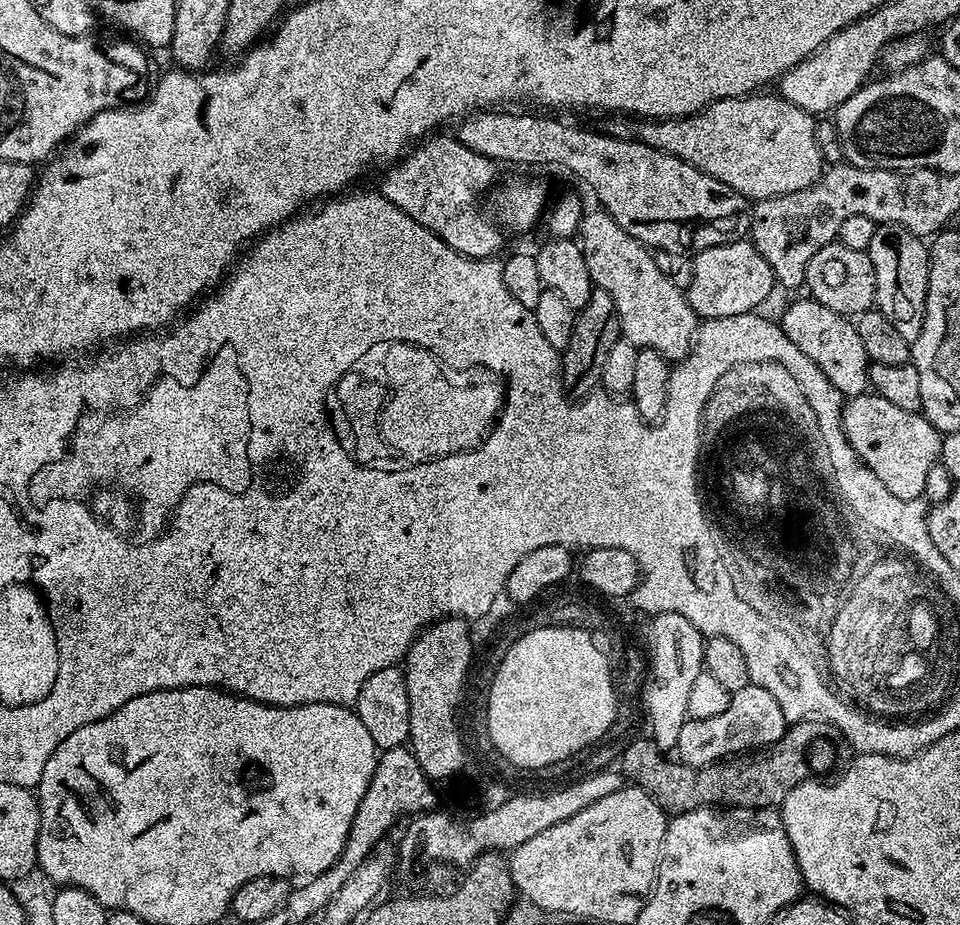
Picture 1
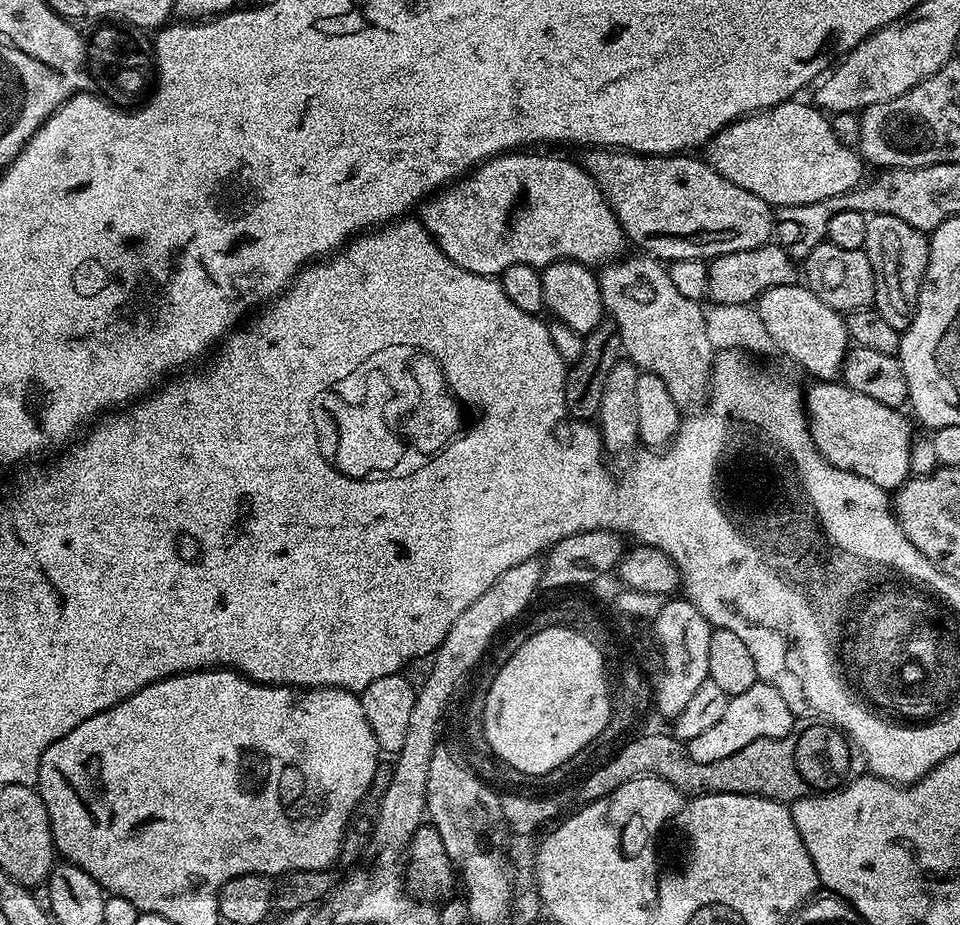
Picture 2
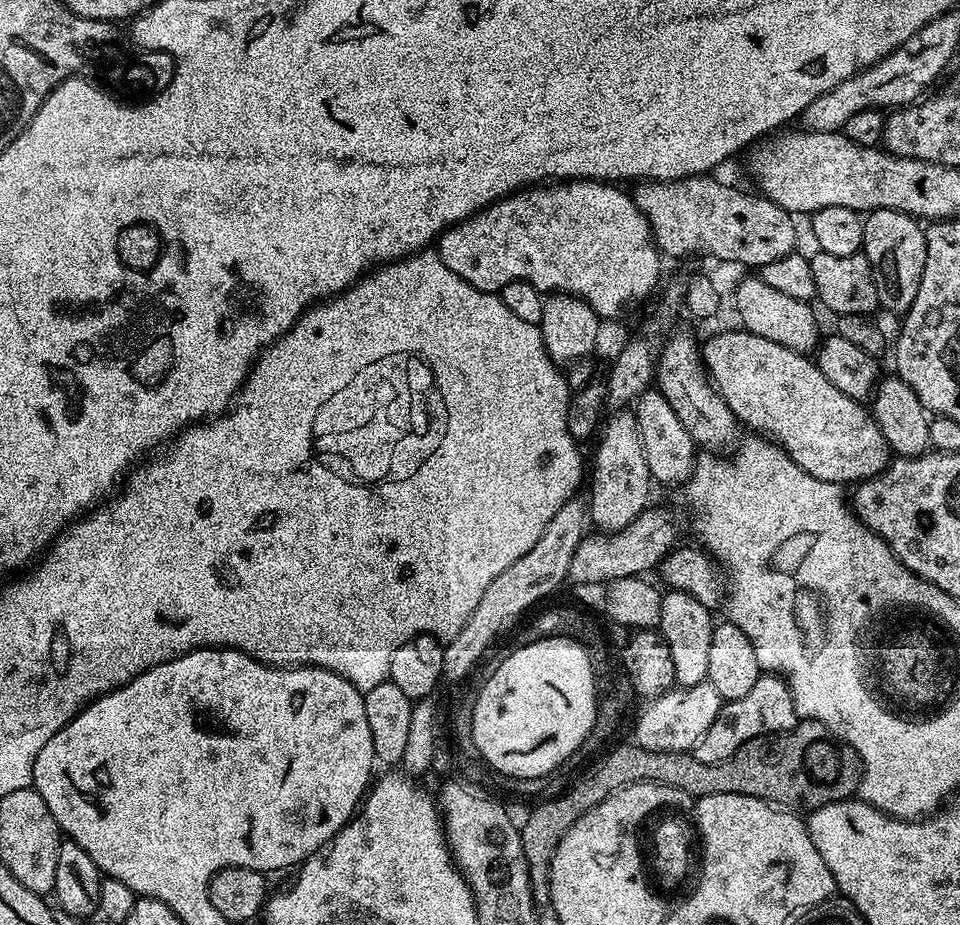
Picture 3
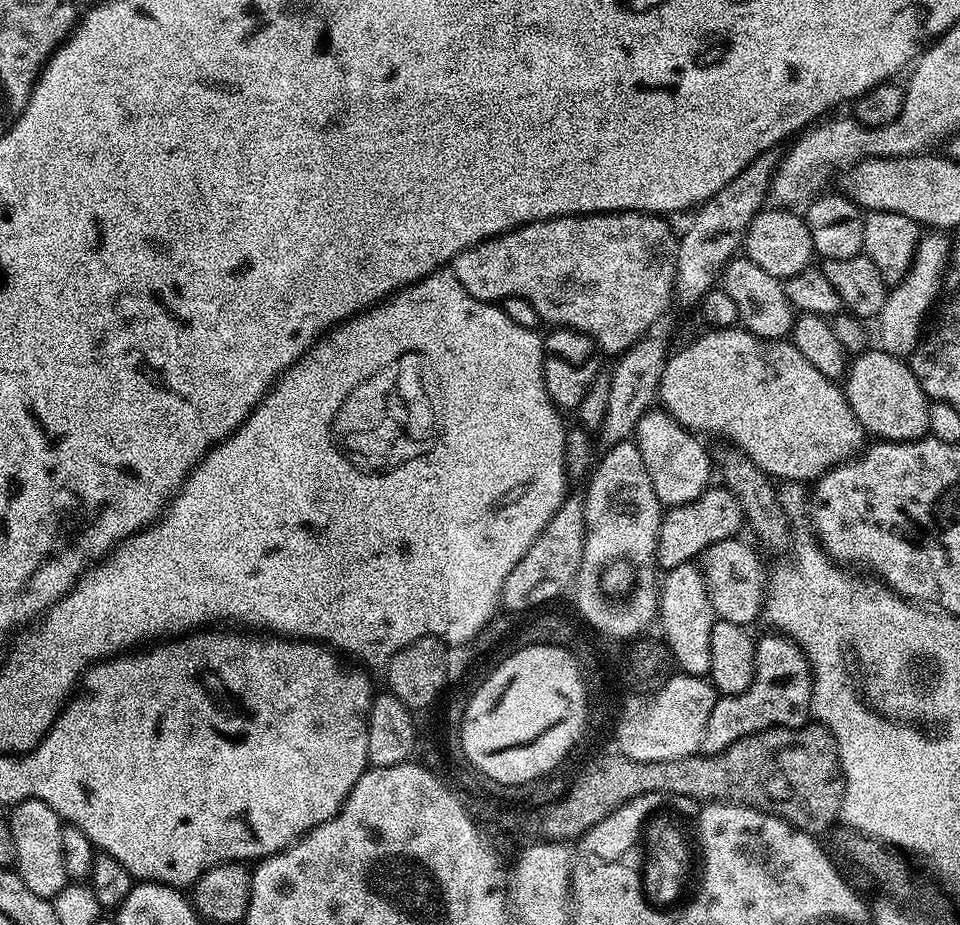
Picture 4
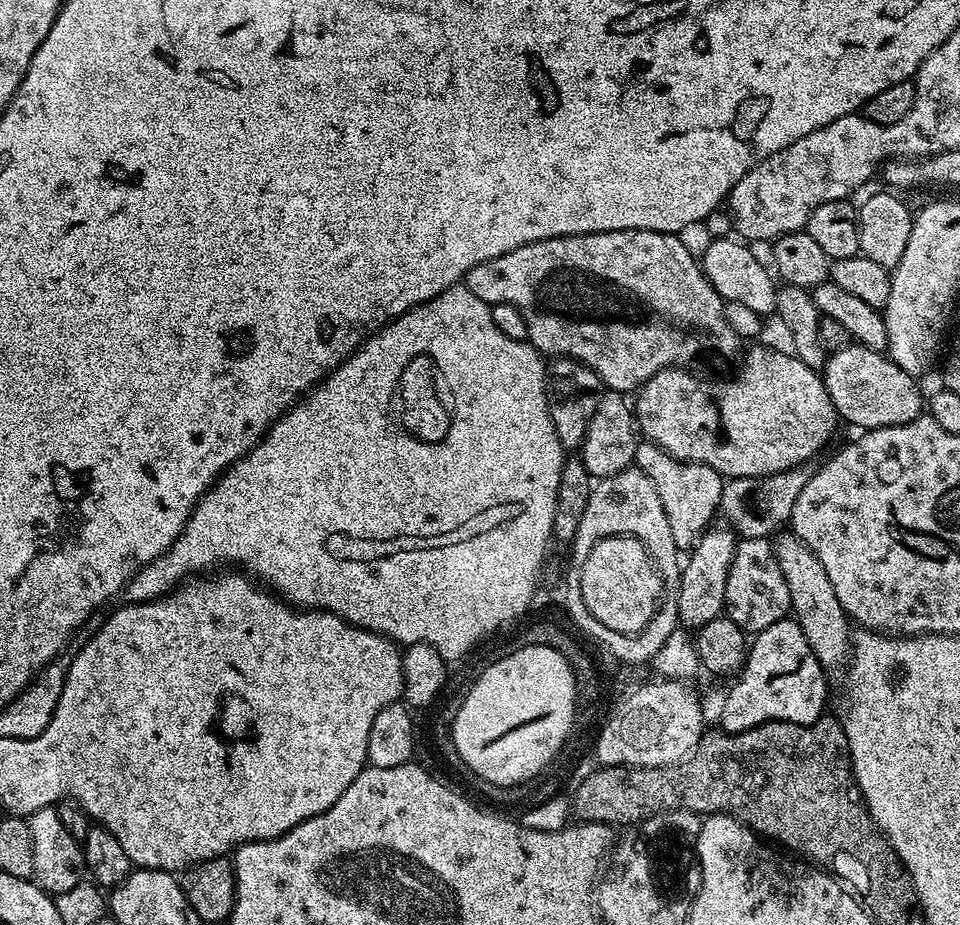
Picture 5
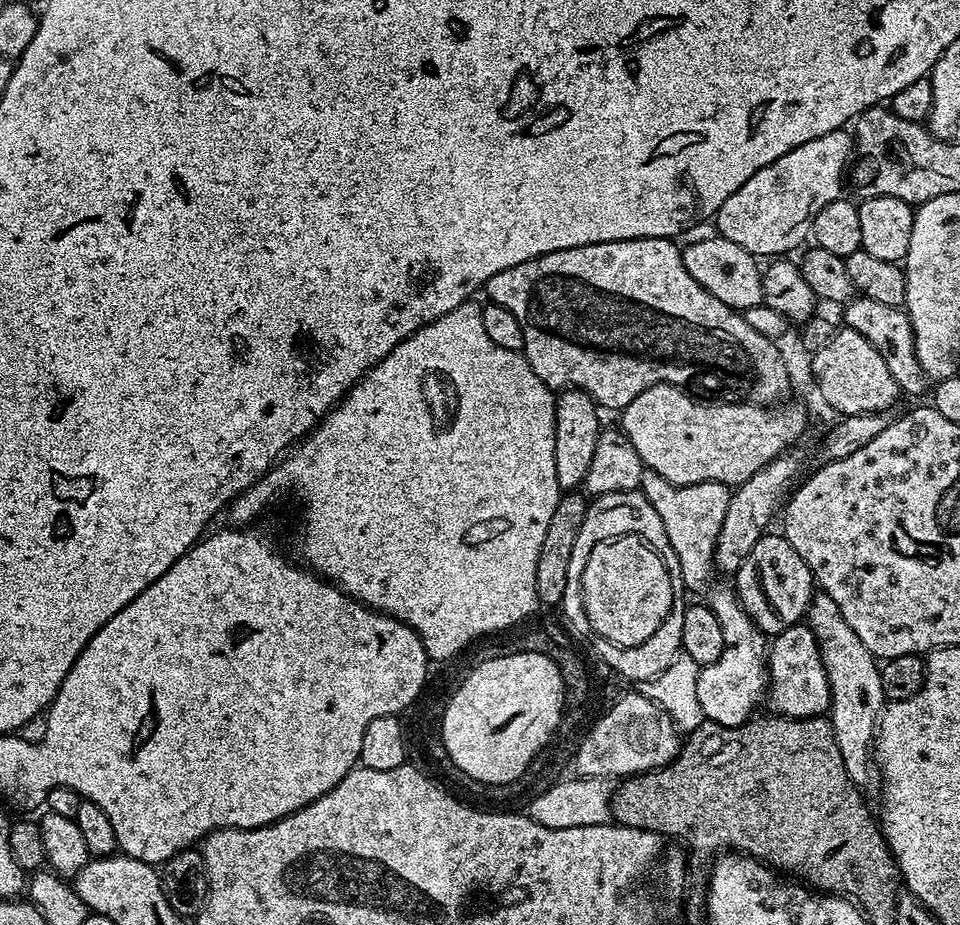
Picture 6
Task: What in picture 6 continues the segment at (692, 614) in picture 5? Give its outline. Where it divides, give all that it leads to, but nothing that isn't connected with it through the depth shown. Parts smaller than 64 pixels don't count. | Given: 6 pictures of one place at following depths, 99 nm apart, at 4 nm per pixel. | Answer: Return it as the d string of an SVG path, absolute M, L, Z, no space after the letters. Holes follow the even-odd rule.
M785 454L770 461L758 474L754 474L746 482L742 482L732 492L730 502L726 506L726 518L722 518L722 530L718 530L718 542L716 543L715 567L728 574L734 574L739 570L740 564L754 550L754 542L769 531L768 523L772 515L777 515L778 509L785 503L786 497L793 489L792 479L800 468L798 461L792 454Z

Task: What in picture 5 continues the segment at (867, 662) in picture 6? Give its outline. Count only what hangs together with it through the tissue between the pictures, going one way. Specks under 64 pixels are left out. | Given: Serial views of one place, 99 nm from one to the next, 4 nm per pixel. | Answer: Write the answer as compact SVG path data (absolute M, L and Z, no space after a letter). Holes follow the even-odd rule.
M784 530L775 537L774 547L778 566L782 566L782 574L786 578L786 586L790 586L790 609L797 626L806 634L806 642L810 642L810 650L818 658L818 662L826 670L832 670L841 664L847 665L850 660L852 636L848 632L850 617L845 612L842 602L838 602L838 594L834 594L834 586L830 586L830 578L826 578L826 570L822 570L822 562L810 554L810 550L791 531Z

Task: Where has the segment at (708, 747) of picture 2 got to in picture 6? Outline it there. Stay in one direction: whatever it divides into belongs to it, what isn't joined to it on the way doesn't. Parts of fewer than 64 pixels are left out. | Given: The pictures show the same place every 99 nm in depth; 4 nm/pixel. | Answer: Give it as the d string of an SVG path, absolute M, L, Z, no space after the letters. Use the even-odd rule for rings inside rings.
M801 622L782 630L771 637L766 652L768 670L767 703L772 703L771 711L781 716L824 716L829 711L832 699L826 670L822 666L820 647L807 623Z

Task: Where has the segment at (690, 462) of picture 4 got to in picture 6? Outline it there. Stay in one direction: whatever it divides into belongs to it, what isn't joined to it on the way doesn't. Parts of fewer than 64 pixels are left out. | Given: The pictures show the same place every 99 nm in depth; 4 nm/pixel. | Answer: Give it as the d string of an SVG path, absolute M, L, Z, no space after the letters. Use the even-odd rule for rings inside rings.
M645 470L640 479L639 491L658 510L662 526L666 526L666 538L674 546L678 566L682 570L682 582L689 593L700 592L712 580L718 530L722 530L722 518L726 518L726 506L732 492L729 485L718 482L698 482L690 486L678 486L666 482L662 474Z

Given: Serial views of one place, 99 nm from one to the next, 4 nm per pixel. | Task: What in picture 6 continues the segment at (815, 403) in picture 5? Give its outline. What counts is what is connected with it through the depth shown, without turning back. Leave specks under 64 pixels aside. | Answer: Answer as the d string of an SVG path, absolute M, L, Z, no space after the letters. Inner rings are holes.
M655 384L650 390L642 390L619 413L622 435L634 446L645 469L662 474L671 484L718 482L739 486L758 474L762 466L785 455L808 428L808 412L800 404L778 410L762 404L715 404L715 399L700 399L704 400L695 400L683 387Z

